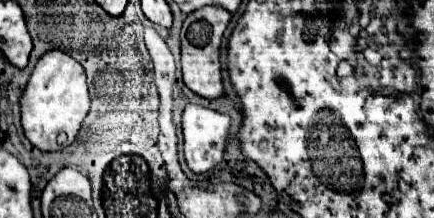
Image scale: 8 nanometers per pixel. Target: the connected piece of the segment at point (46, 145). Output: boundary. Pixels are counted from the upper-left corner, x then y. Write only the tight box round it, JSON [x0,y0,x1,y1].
[20,51,90,151]

